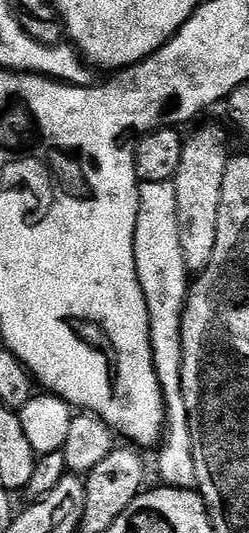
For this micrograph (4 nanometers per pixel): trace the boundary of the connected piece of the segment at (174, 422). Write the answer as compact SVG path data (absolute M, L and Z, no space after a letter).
M152 182L139 187L134 257L140 290L144 290L144 302L150 315L150 341L156 374L162 396L166 399L164 439L157 449L158 472L162 475L163 485L193 489L198 483L196 462L192 458L190 419L182 397L182 315L192 280L184 262L184 250L180 250L180 226L176 218L176 190L173 183Z

